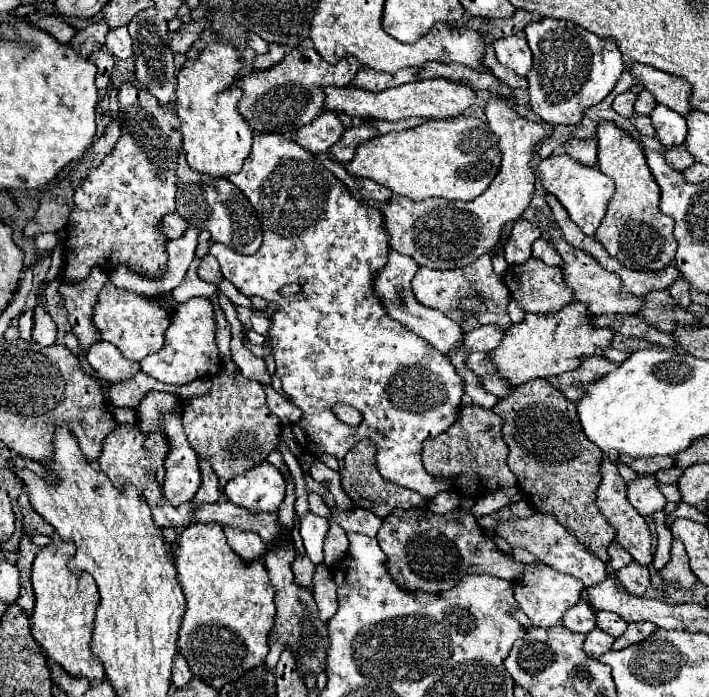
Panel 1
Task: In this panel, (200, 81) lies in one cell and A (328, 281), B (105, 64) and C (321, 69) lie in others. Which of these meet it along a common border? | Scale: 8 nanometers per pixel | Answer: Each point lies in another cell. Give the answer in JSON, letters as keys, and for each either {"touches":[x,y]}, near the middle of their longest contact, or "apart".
{"A":{"touches":[245,158]},"B":"apart","C":{"touches":[236,106]}}

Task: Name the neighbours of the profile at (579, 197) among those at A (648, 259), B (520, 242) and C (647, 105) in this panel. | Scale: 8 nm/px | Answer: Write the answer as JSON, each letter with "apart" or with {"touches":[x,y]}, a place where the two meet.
{"A":{"touches":[609,200]},"B":"apart","C":"apart"}

